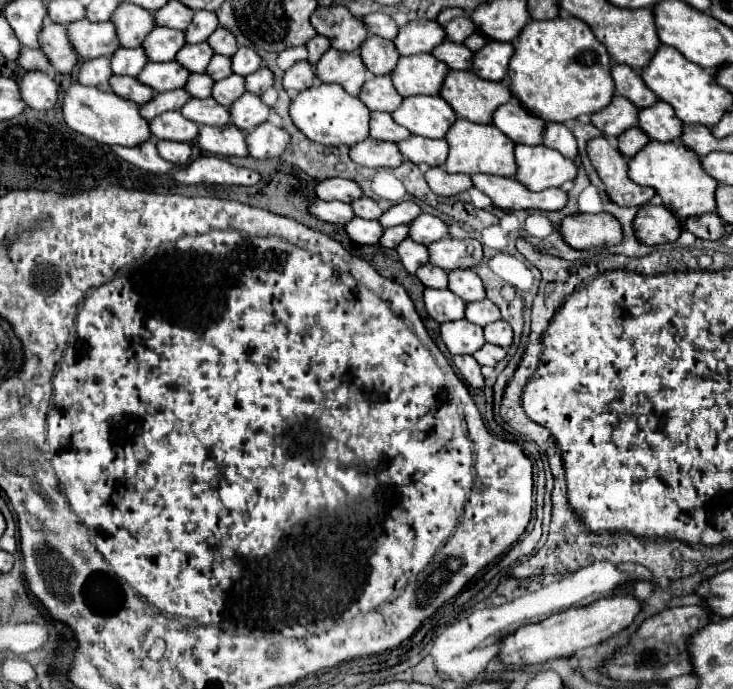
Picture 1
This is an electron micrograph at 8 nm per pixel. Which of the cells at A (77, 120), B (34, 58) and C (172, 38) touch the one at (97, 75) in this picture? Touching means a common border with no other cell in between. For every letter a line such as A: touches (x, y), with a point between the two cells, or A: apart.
A: touches (91, 85)
B: apart
C: apart

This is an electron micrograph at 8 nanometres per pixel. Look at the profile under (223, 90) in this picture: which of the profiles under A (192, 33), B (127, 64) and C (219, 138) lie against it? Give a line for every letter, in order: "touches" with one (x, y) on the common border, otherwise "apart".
A: apart
B: apart
C: apart

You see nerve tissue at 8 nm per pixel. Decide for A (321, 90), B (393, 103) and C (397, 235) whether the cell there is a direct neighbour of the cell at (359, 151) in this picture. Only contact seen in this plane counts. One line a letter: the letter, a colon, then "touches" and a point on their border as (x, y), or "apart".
A: touches (360, 142)
B: apart
C: apart

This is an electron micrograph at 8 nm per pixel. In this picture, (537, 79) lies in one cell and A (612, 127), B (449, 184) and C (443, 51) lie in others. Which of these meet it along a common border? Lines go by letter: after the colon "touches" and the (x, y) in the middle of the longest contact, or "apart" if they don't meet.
A: touches (603, 107)
B: apart
C: apart

